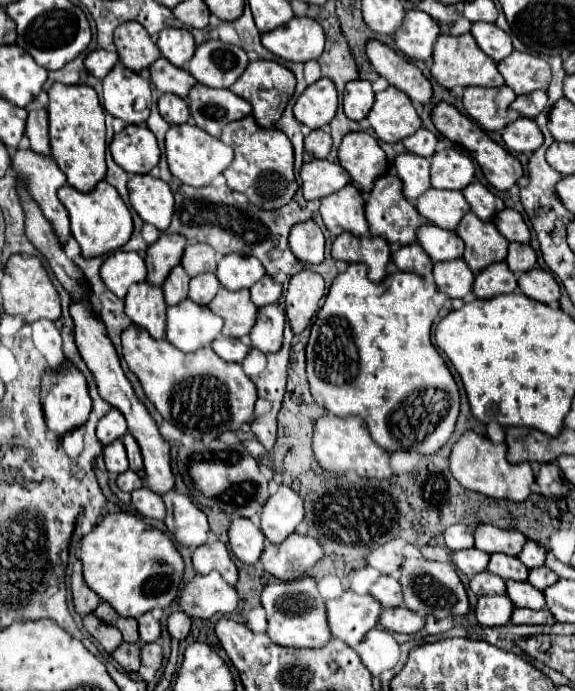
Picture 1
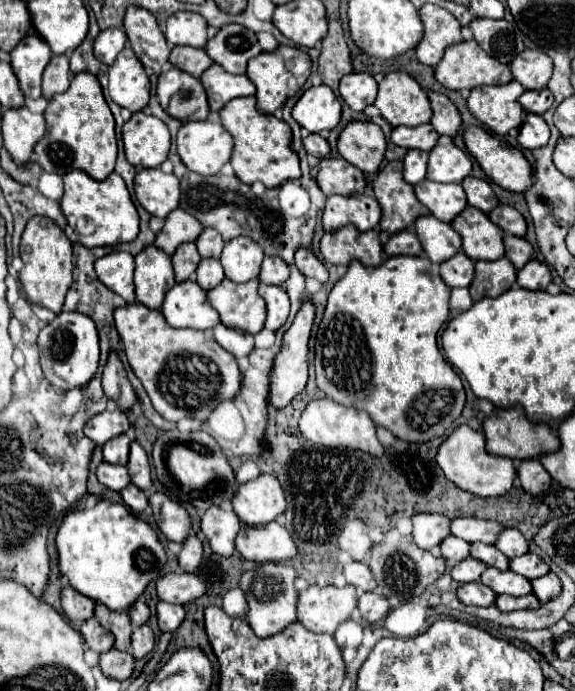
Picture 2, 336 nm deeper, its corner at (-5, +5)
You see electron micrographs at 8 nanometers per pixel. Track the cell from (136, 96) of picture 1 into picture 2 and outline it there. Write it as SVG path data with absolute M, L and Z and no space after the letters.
M127 45L109 69L109 95L117 105L135 113L147 107L149 89L151 83L141 61Z

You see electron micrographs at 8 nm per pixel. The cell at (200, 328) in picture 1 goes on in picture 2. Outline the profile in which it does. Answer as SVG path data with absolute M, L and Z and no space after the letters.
M195 281L175 283L161 305L161 313L171 327L213 329L219 313L209 305L207 293Z

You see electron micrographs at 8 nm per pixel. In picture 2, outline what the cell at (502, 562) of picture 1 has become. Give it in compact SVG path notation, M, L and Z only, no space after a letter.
M473 543L469 555L477 561L483 561L485 565L497 567L499 571L509 569L509 559L495 547L495 545L485 545L485 543Z

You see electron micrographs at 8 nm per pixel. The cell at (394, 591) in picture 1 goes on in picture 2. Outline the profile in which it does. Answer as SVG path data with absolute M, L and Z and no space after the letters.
M351 561L343 567L343 575L347 579L349 585L353 585L355 589L361 589L361 591L373 591L377 587L375 579L373 579L373 573L369 571L369 567L365 563L357 563L357 561Z

